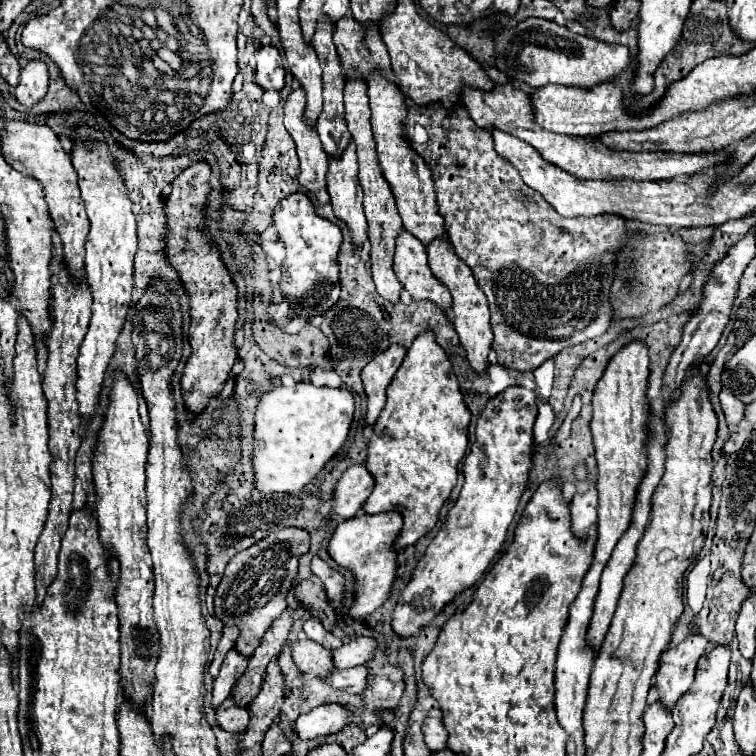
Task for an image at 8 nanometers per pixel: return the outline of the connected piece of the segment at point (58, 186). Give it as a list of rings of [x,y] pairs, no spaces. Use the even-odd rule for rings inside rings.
[[[6,120],[4,122],[4,136],[2,136],[2,154],[6,162],[10,162],[12,168],[26,176],[34,176],[46,192],[46,202],[50,206],[50,216],[54,220],[56,232],[62,242],[62,260],[66,264],[68,274],[74,282],[84,280],[84,242],[88,234],[88,216],[86,208],[80,198],[78,188],[78,176],[72,166],[70,156],[62,150],[62,144],[58,136],[46,126],[46,124],[34,124],[34,122],[16,122]]]

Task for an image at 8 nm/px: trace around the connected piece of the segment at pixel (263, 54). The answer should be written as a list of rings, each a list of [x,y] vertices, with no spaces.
[[[262,46],[256,52],[256,80],[264,90],[284,88],[284,68],[280,52],[274,46]]]

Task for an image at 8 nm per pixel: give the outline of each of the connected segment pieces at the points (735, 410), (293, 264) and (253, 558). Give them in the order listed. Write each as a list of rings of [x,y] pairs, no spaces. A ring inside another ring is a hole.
[[[722,390],[720,396],[718,396],[718,400],[720,400],[722,412],[724,412],[724,416],[726,416],[728,428],[734,426],[734,424],[738,424],[738,422],[742,420],[742,414],[744,414],[744,408],[746,408],[746,406],[744,406],[730,390]]]
[[[302,192],[286,196],[272,214],[272,224],[276,226],[276,236],[284,242],[286,260],[282,262],[282,280],[280,290],[286,300],[294,300],[292,314],[294,318],[310,320],[316,314],[326,314],[340,296],[338,282],[338,264],[336,256],[342,244],[342,232],[336,224],[320,218],[314,212],[310,198]]]
[[[284,528],[280,532],[266,536],[254,546],[238,552],[228,562],[214,596],[214,614],[224,624],[220,644],[208,668],[208,672],[214,678],[218,676],[220,664],[224,656],[228,654],[228,650],[236,648],[242,656],[250,656],[258,648],[260,638],[266,632],[266,628],[270,628],[272,622],[286,610],[286,594],[298,572],[298,558],[304,552],[308,552],[308,546],[310,546],[310,536],[306,530]],[[228,626],[236,626],[236,628],[228,628]]]

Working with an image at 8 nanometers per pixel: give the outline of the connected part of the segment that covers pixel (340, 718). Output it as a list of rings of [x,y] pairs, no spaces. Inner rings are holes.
[[[324,704],[300,714],[294,722],[294,732],[302,740],[312,740],[342,730],[346,722],[348,710],[344,710],[340,704]]]

